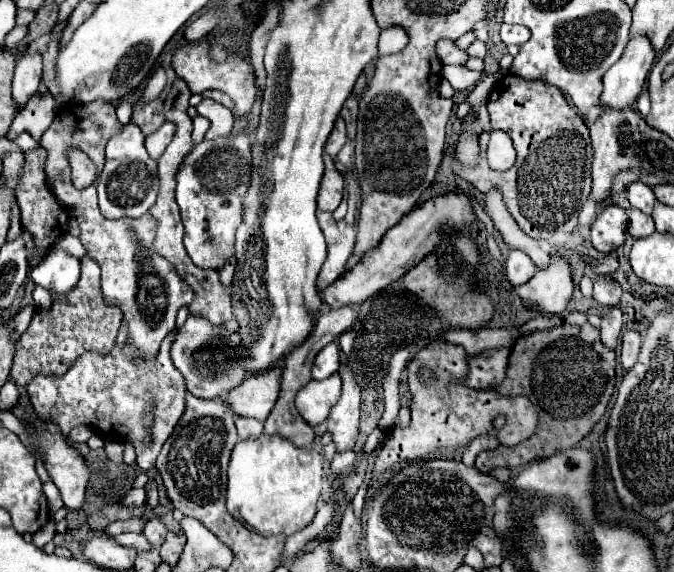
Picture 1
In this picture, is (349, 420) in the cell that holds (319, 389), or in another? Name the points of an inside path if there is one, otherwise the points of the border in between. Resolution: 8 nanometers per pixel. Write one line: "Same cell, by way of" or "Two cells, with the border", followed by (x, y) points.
Two cells, with the border (324, 425), (329, 419), (333, 406), (339, 401), (342, 394), (342, 380), (339, 373), (337, 373)

